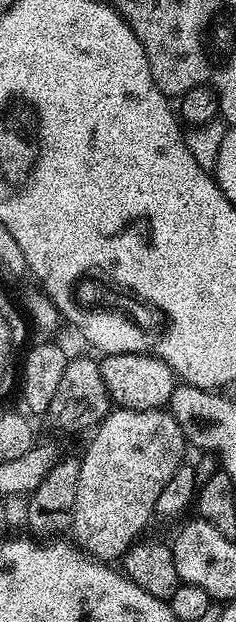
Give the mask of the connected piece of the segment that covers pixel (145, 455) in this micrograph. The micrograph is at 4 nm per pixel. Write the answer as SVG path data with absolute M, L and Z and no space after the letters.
M116 407L97 425L93 435L95 437L87 453L82 453L79 461L81 478L77 478L77 506L73 510L69 532L74 543L88 556L104 562L115 562L144 535L142 532L146 530L147 523L155 516L157 497L161 495L161 490L165 490L169 478L173 478L173 474L177 474L179 467L184 464L186 456L183 455L189 452L189 445L170 411L161 408L133 410Z

